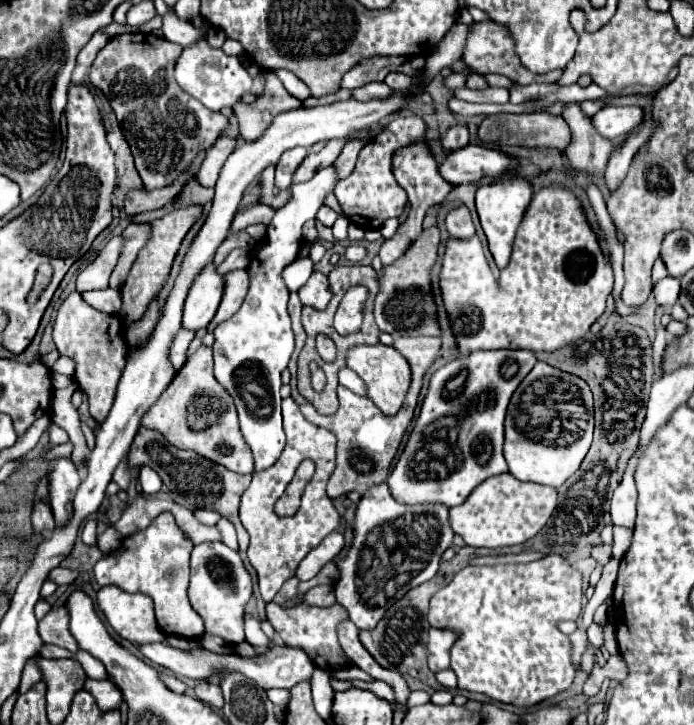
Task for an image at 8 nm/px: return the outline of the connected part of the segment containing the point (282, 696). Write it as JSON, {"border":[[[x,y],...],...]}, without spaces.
{"border":[[[271,689],[271,691],[267,691],[267,697],[275,703],[275,705],[279,705],[279,707],[287,707],[287,703],[289,703],[289,691],[287,689]]]}

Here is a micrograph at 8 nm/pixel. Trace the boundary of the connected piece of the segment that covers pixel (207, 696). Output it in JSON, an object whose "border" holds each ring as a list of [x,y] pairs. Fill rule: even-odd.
{"border":[[[201,681],[201,683],[195,687],[195,697],[201,699],[203,703],[215,707],[215,709],[221,709],[221,707],[223,707],[223,695],[221,695],[221,687],[219,687],[219,685]]]}

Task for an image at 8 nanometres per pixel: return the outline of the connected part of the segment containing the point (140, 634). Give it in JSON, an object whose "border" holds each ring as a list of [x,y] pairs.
{"border":[[[101,587],[97,593],[97,607],[107,623],[131,643],[167,641],[159,631],[153,615],[153,601],[143,593],[125,593],[119,587]]]}

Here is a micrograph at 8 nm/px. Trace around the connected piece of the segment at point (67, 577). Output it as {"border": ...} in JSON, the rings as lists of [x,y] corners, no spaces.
{"border":[[[55,567],[49,573],[49,579],[53,579],[57,585],[73,585],[77,577],[79,577],[79,571],[71,571],[71,569],[63,569],[63,567]]]}

